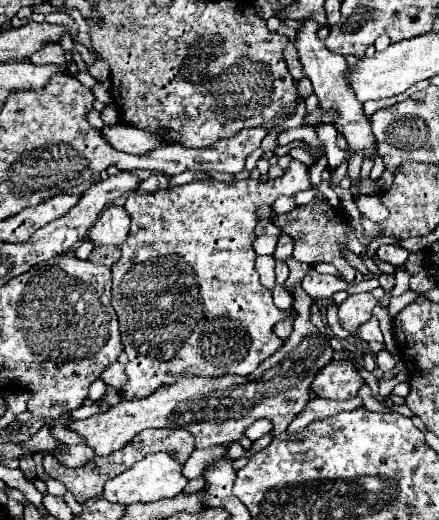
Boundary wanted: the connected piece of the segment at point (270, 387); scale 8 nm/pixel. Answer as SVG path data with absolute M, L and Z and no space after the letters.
M289 259L289 279L285 289L293 295L293 308L297 319L293 325L293 333L283 341L279 351L269 357L253 375L225 375L221 379L201 379L201 377L185 377L173 383L173 387L161 387L161 391L133 401L121 401L107 411L107 415L93 415L89 419L71 421L67 429L79 433L85 439L85 445L93 449L95 455L111 455L121 449L133 435L157 427L157 429L177 429L185 427L195 437L195 447L205 449L211 445L233 443L243 437L243 431L257 419L265 417L273 423L273 433L281 435L287 431L289 423L301 413L305 403L309 401L309 385L317 371L325 367L333 359L333 349L329 339L317 335L317 327L309 321L309 309L312 299L301 291L301 275L309 269L309 265L297 263Z

